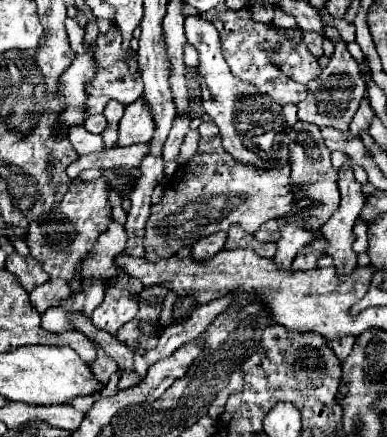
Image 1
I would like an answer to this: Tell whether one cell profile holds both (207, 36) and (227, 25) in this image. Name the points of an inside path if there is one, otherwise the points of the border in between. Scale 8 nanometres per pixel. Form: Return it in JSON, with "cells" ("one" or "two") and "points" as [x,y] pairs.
{"cells":"two","points":[[203,14],[220,34],[221,50],[227,59],[231,72],[235,76],[241,77],[244,81],[251,81],[258,88],[258,91],[265,96]]}

